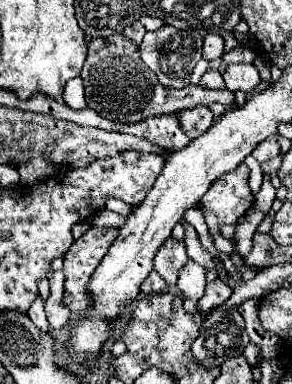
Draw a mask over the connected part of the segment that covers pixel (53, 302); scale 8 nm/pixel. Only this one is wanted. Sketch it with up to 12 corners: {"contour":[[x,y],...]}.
{"contour":[[63,270],[49,274],[51,296],[45,302],[50,330],[69,324],[63,304]]}

